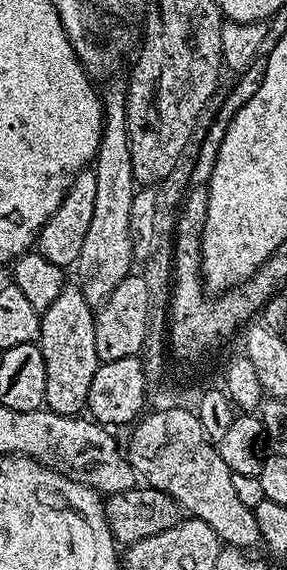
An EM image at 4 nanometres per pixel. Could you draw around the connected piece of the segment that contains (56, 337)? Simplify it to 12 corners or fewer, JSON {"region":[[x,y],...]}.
{"region":[[73,284],[41,315],[45,406],[77,416],[98,368],[94,307]]}

